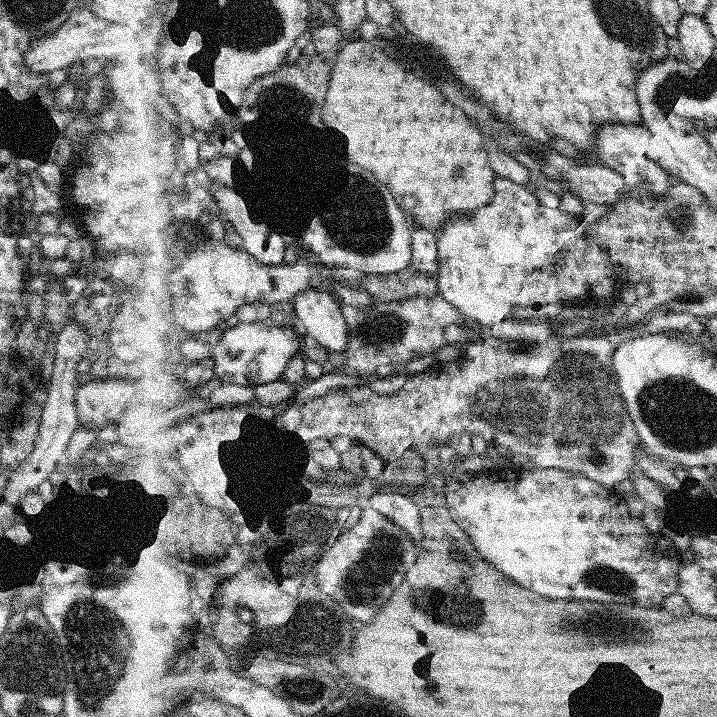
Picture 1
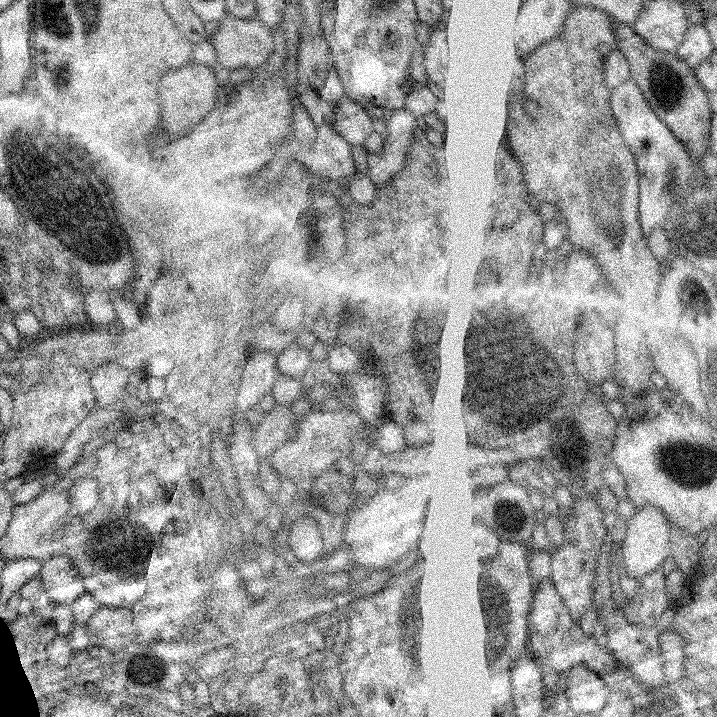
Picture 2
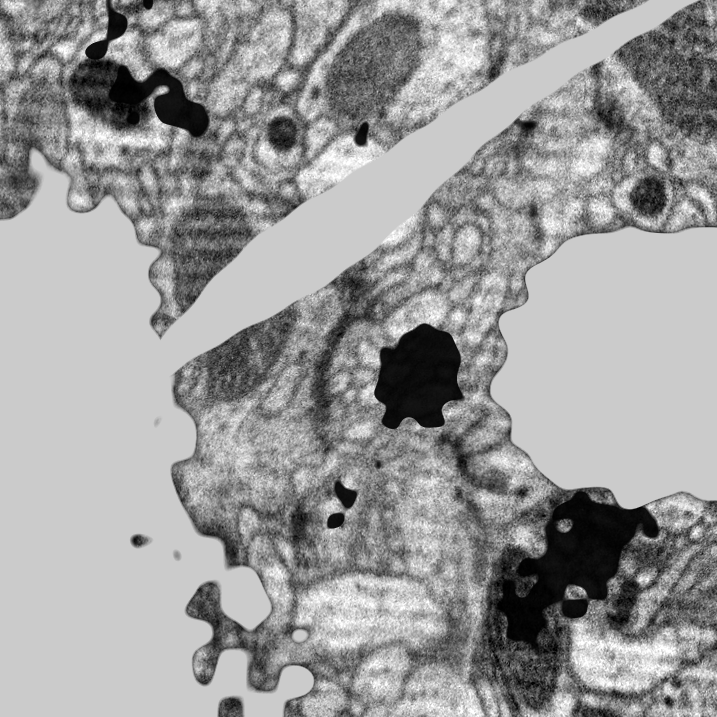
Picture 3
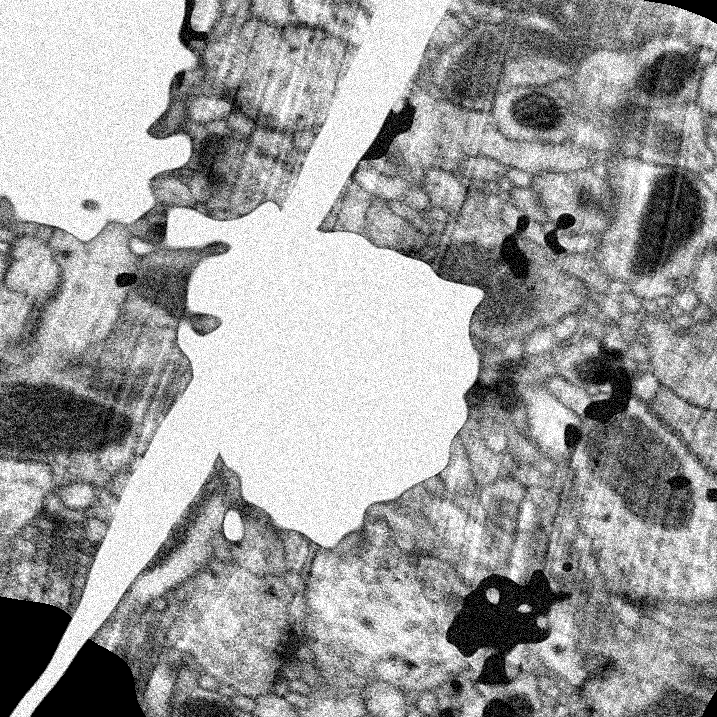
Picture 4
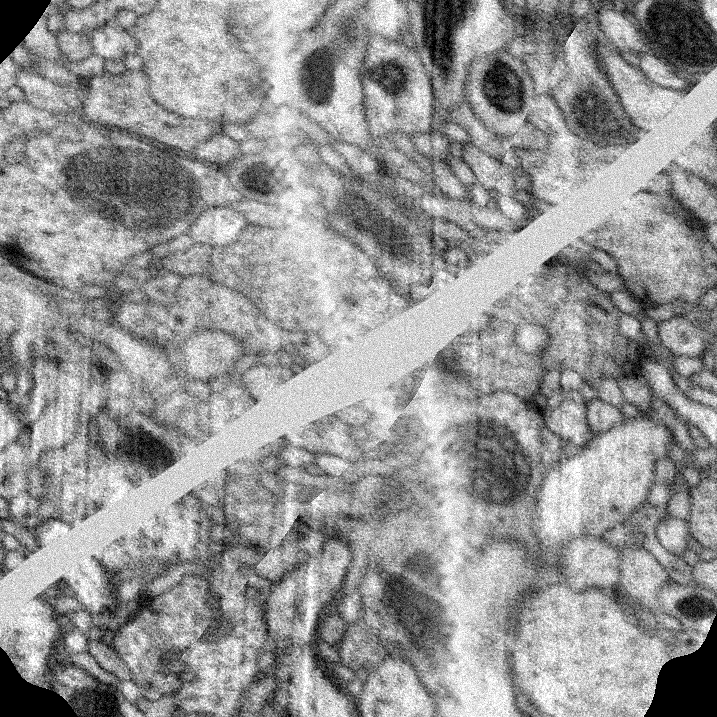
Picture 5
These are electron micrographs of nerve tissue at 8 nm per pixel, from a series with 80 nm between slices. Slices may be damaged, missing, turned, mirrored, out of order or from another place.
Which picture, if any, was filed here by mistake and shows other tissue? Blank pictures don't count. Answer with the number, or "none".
1

